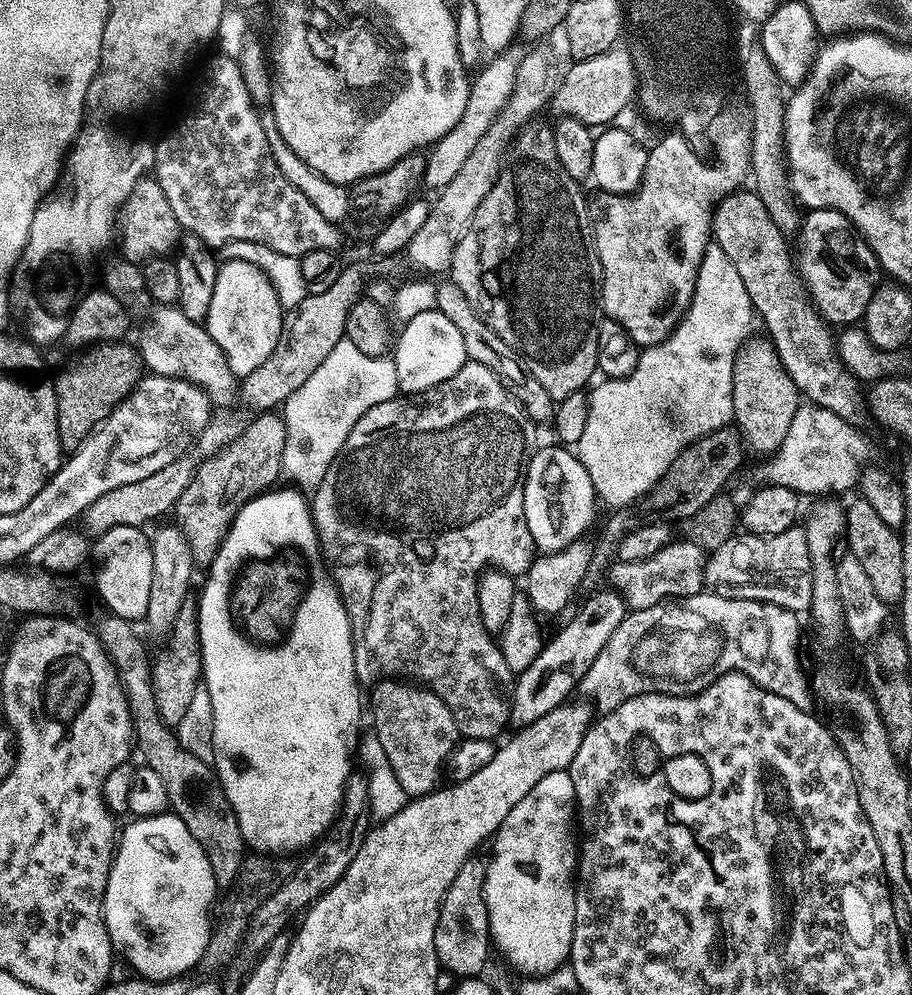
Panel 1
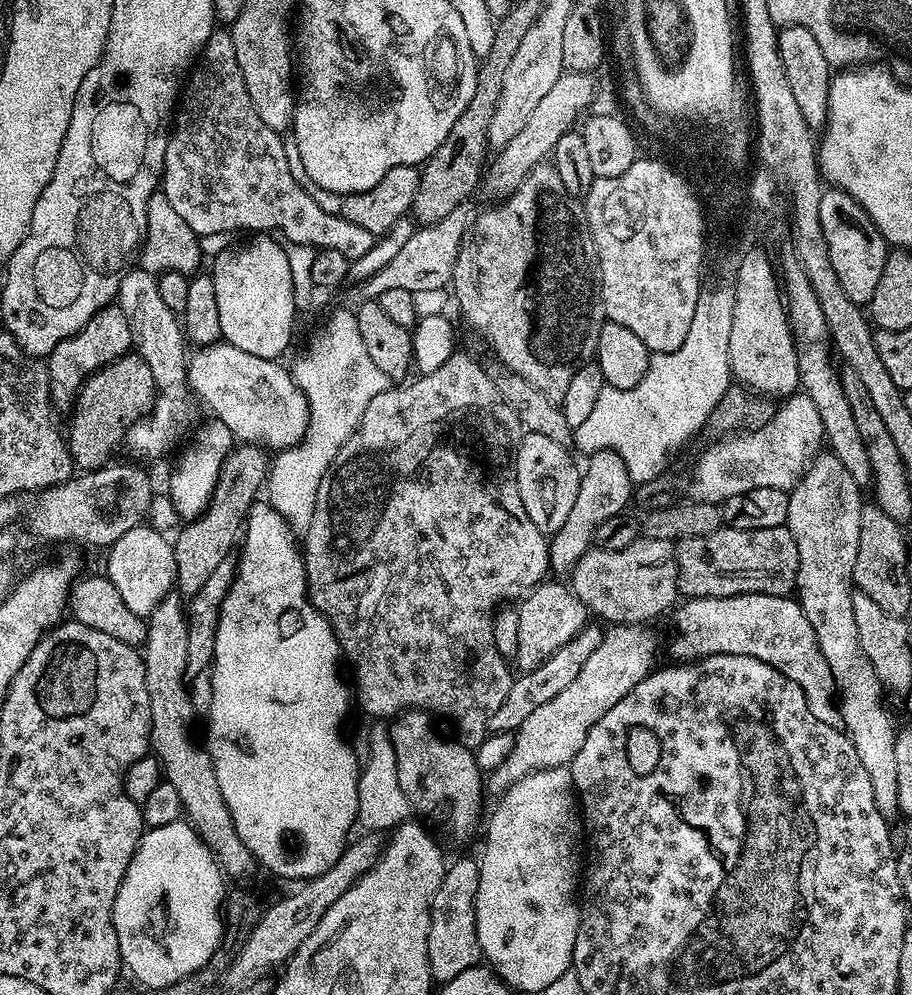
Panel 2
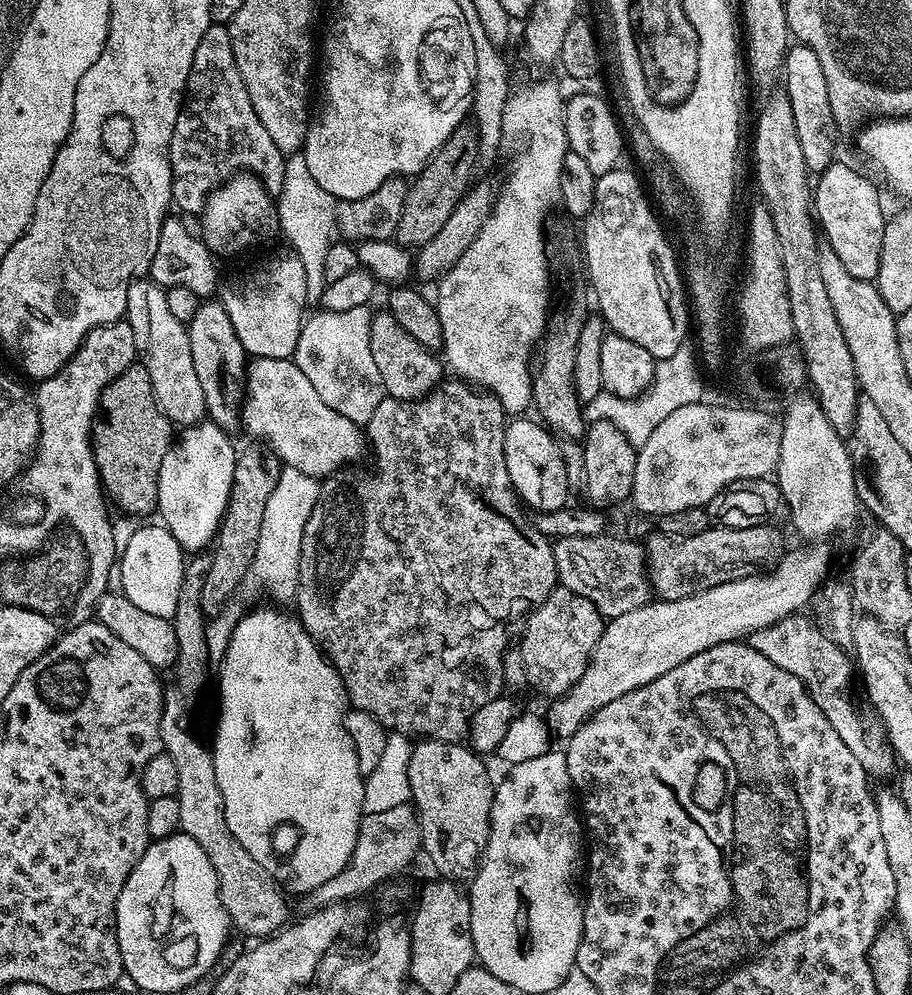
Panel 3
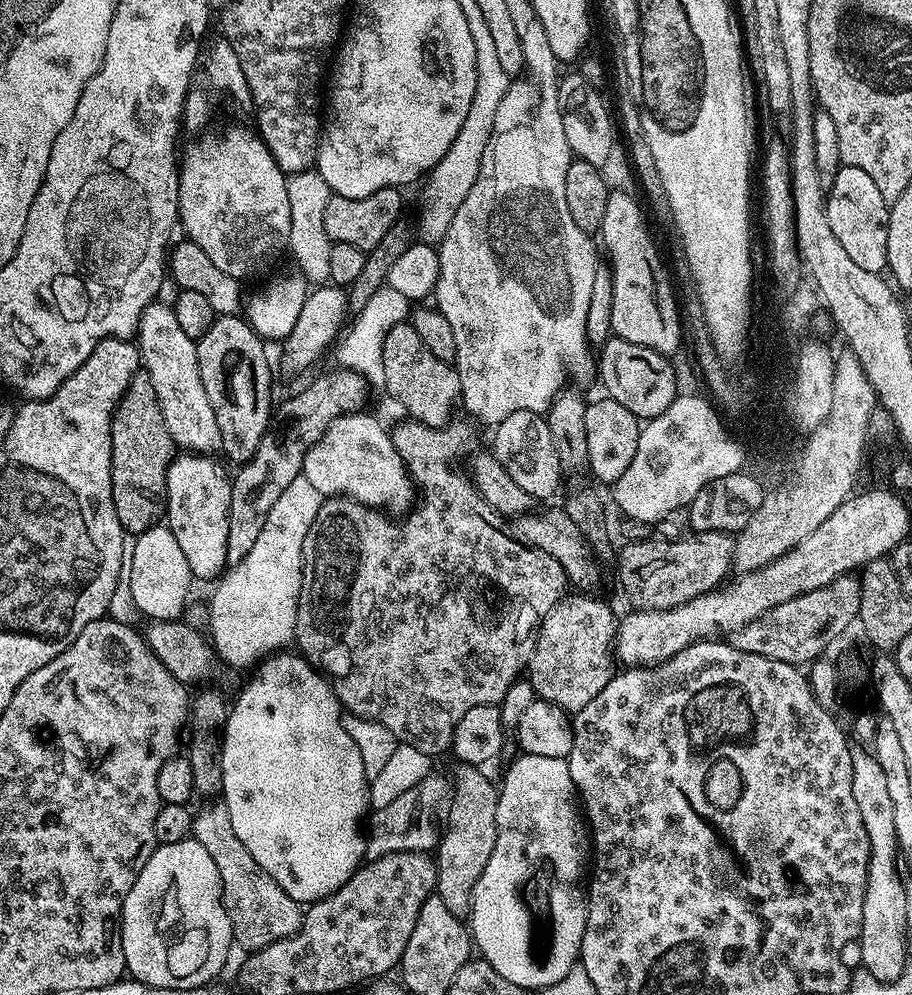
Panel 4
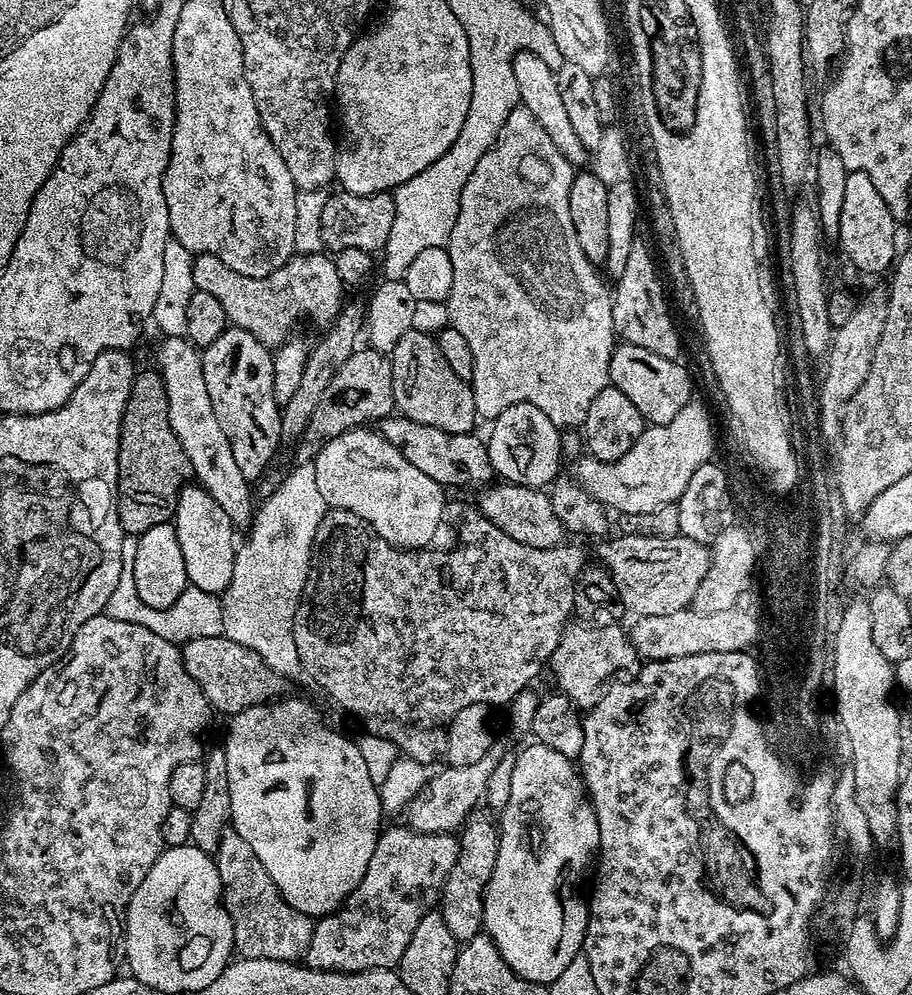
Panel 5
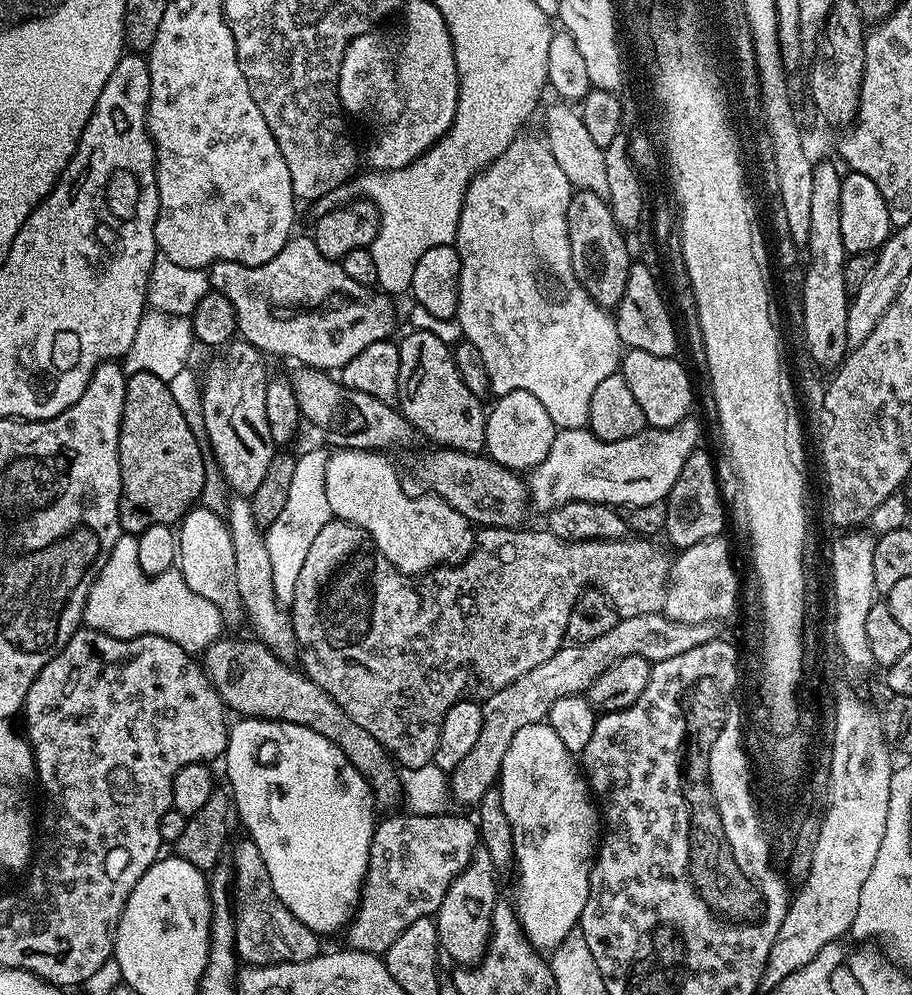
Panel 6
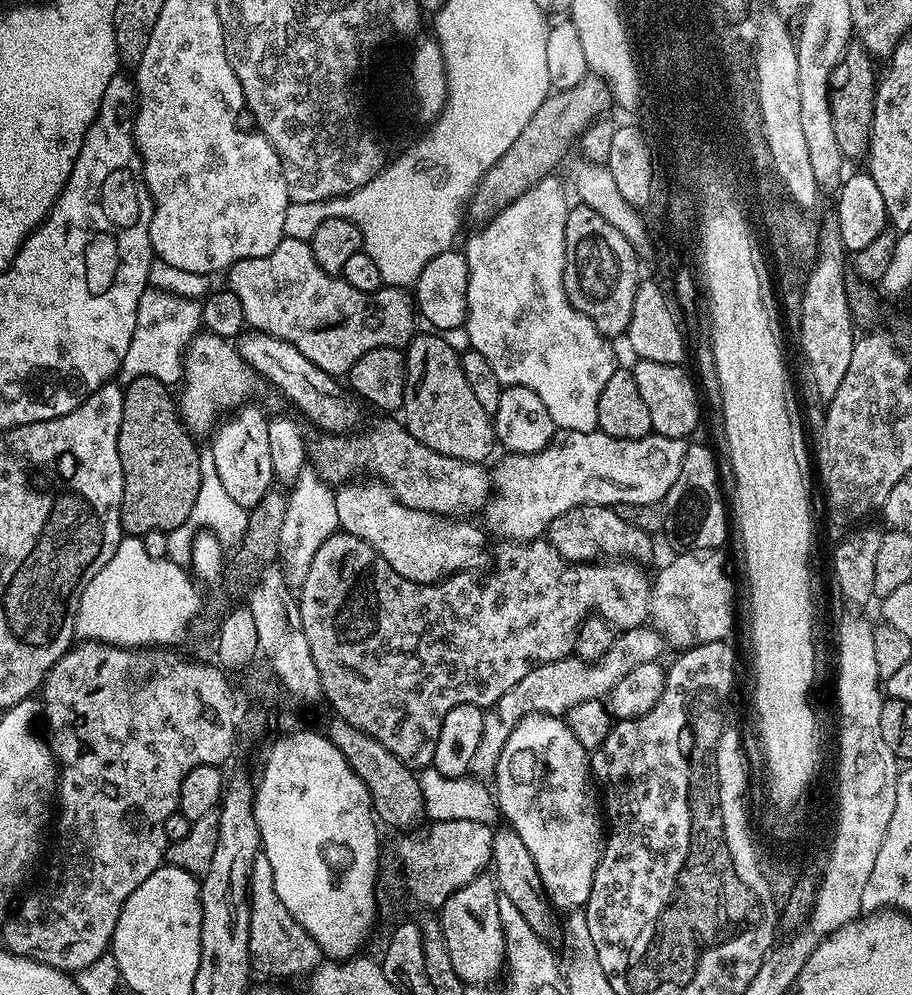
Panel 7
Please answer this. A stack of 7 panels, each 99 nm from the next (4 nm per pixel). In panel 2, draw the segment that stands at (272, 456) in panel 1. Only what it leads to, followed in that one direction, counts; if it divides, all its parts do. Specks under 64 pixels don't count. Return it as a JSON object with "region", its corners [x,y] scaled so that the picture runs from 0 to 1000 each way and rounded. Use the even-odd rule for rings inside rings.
{"region":[[[266,445],[255,449],[241,469],[239,484],[224,514],[214,523],[203,526],[201,528],[203,531],[191,539],[189,549],[193,566],[191,585],[198,600],[208,601],[217,597],[217,593],[226,589],[230,577],[235,577],[235,572],[255,558],[261,540],[269,530],[272,515],[284,499],[281,497],[284,494],[286,497],[292,486],[296,462],[291,457],[293,455],[284,447]],[[254,550],[257,550],[255,555]]]}

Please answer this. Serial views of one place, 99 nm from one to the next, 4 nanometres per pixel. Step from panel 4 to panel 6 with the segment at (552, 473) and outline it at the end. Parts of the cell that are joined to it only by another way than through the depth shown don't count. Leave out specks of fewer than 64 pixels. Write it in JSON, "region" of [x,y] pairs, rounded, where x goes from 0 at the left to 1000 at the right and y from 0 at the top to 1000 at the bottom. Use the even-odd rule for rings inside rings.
{"region":[[[563,392],[559,396],[547,399],[543,405],[533,414],[531,448],[534,457],[552,470],[558,470],[567,476],[575,476],[590,469],[599,456],[603,456],[603,448],[612,433],[603,416],[599,416],[599,408],[594,408],[594,404],[586,400],[586,396],[577,396],[577,392]]]}

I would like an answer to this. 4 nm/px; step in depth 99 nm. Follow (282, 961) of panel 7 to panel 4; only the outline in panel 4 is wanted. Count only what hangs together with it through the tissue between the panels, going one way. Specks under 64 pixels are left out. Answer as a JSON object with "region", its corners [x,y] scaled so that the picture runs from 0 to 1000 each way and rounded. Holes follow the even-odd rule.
{"region":[[[228,806],[220,816],[216,815],[211,822],[209,843],[216,844],[235,862],[235,870],[239,870],[239,882],[246,899],[246,914],[252,923],[254,944],[271,955],[291,953],[296,947],[305,947],[309,943],[323,941],[333,925],[330,910],[326,909],[283,866],[279,866],[279,858],[265,850],[265,842],[257,838],[257,829],[252,826],[252,814],[245,806]]]}

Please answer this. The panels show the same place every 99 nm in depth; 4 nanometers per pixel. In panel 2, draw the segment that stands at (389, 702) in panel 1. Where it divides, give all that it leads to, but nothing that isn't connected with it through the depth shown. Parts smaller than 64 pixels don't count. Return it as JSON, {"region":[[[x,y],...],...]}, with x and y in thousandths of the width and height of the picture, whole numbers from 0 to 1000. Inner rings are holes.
{"region":[[[448,712],[424,729],[425,741],[436,762],[436,786],[448,809],[461,816],[474,816],[491,808],[491,832],[500,844],[513,844],[526,824],[526,807],[531,804],[533,784],[519,753],[503,743],[490,744],[478,737],[475,721],[459,712]]]}

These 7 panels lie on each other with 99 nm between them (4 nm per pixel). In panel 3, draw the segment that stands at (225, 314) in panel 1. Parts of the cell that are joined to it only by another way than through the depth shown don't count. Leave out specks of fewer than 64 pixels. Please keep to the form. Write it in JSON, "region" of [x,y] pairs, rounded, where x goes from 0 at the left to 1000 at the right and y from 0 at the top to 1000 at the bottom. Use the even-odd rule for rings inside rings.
{"region":[[[322,255],[307,257],[304,261],[294,261],[286,269],[254,281],[245,286],[239,301],[246,307],[252,325],[257,328],[257,336],[261,336],[261,344],[265,344],[269,355],[276,360],[309,360],[315,362],[323,356],[327,348],[329,332],[336,321],[336,271],[331,271],[331,263]]]}

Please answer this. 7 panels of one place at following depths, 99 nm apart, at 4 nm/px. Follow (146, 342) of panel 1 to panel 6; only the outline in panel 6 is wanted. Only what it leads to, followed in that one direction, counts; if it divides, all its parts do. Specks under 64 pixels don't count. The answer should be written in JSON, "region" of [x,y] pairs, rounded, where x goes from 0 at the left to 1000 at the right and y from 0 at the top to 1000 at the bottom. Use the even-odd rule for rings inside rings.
{"region":[[[374,450],[360,459],[357,468],[357,501],[362,505],[365,520],[378,523],[404,536],[411,554],[424,561],[444,579],[473,576],[475,571],[499,569],[515,558],[522,550],[522,535],[518,524],[498,513],[482,498],[464,496],[451,498],[443,494],[443,486],[424,457],[402,450]]]}

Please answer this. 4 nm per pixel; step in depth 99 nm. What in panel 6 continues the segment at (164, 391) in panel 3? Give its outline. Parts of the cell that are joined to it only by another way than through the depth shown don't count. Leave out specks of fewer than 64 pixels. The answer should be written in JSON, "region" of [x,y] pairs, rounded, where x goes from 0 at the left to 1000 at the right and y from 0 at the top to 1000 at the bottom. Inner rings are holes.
{"region":[[[255,497],[248,507],[248,522],[250,532],[254,538],[257,545],[257,574],[261,580],[261,597],[263,598],[263,606],[268,609],[271,622],[276,622],[276,627],[281,630],[280,638],[285,646],[291,647],[297,655],[303,656],[308,661],[320,661],[326,658],[325,638],[320,632],[320,620],[314,614],[313,608],[307,606],[307,602],[303,600],[300,593],[300,573],[296,569],[296,557],[292,553],[292,545],[289,544],[289,535],[287,528],[279,521],[279,513],[276,512],[275,502],[266,498]]]}

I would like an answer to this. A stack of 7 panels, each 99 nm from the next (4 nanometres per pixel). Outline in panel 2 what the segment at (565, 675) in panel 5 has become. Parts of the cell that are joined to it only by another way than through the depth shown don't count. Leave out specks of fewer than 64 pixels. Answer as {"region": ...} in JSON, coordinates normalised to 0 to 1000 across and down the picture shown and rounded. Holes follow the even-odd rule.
{"region":[[[593,585],[569,604],[568,653],[564,662],[570,675],[580,675],[593,665],[605,660],[613,651],[621,649],[646,626],[645,610],[633,601],[626,590],[618,587]]]}

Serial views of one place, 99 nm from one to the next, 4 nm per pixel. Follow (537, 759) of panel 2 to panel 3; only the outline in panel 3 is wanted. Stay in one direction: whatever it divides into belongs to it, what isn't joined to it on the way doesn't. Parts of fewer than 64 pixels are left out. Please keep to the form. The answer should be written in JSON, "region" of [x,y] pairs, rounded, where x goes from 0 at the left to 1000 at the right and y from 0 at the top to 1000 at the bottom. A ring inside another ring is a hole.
{"region":[[[890,545],[887,551],[873,551],[870,555],[861,554],[845,573],[839,573],[828,579],[811,581],[805,585],[794,585],[792,589],[779,589],[765,597],[757,597],[742,603],[716,602],[709,607],[700,609],[700,613],[691,613],[691,617],[672,619],[663,626],[662,635],[649,654],[647,665],[634,681],[632,688],[620,699],[604,705],[605,713],[599,716],[602,732],[611,741],[628,740],[664,706],[673,706],[673,702],[682,702],[682,697],[691,697],[691,693],[700,693],[700,689],[708,689],[717,685],[717,681],[726,681],[726,677],[735,677],[739,669],[748,669],[761,657],[770,657],[770,653],[779,653],[788,647],[802,647],[815,644],[831,633],[842,631],[860,623],[863,619],[874,618],[880,607],[889,608],[899,594],[899,588],[909,582],[907,546]]]}

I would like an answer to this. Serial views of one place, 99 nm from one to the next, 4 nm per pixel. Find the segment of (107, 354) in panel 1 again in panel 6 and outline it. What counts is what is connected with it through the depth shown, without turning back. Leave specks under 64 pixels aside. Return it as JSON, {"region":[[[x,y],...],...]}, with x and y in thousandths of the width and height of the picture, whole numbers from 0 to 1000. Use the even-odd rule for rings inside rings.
{"region":[[[159,374],[144,375],[138,384],[129,464],[132,529],[140,537],[151,537],[174,527],[196,528],[203,517],[216,510],[227,486],[229,467],[224,467],[224,456],[189,389],[173,376]]]}

